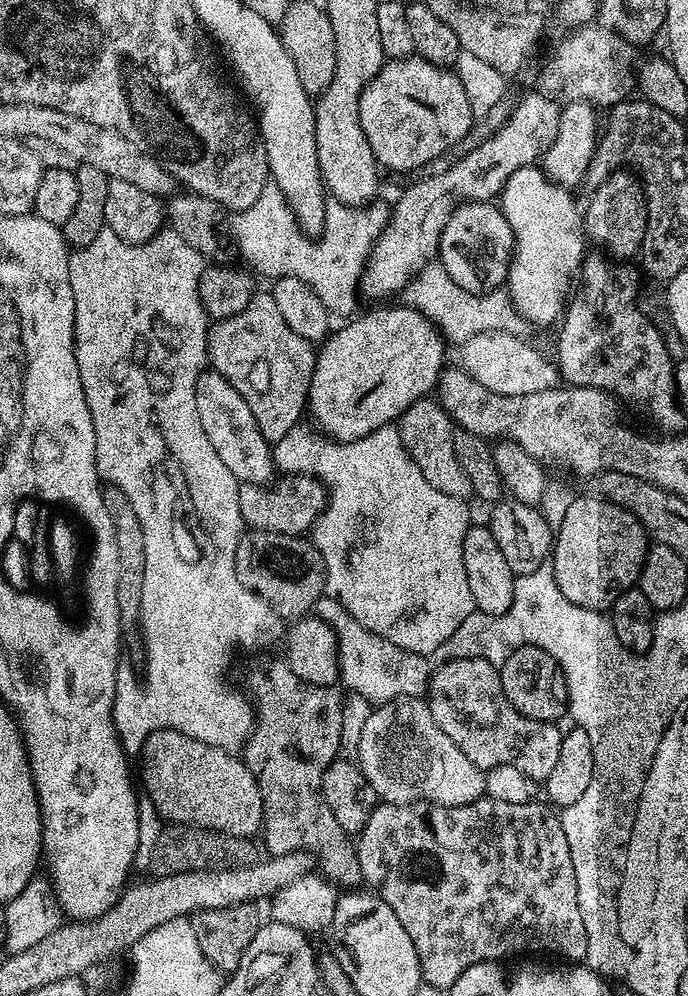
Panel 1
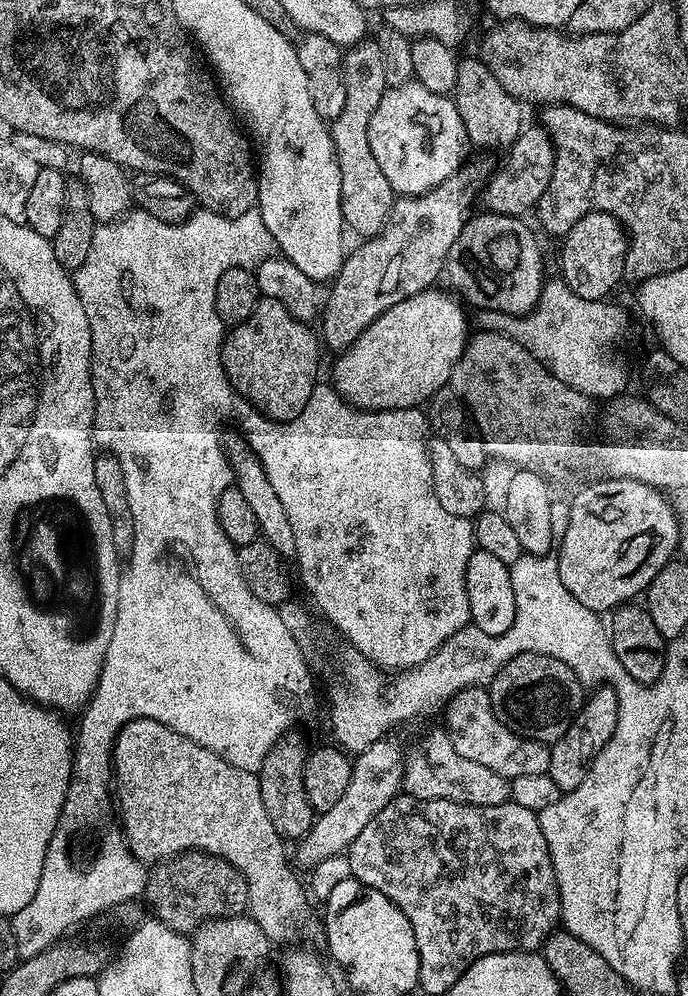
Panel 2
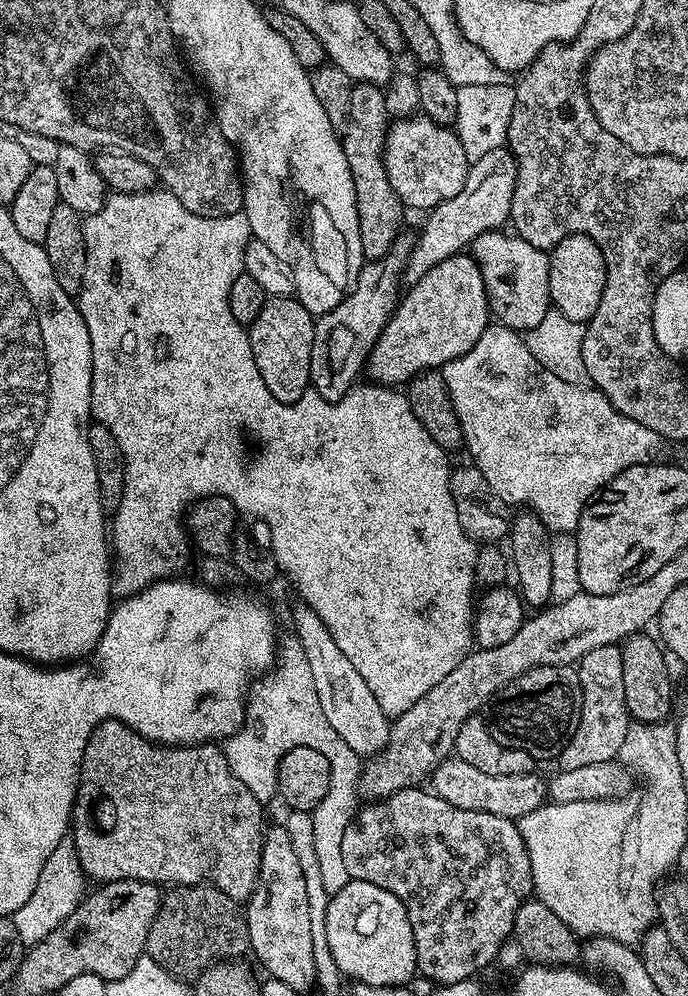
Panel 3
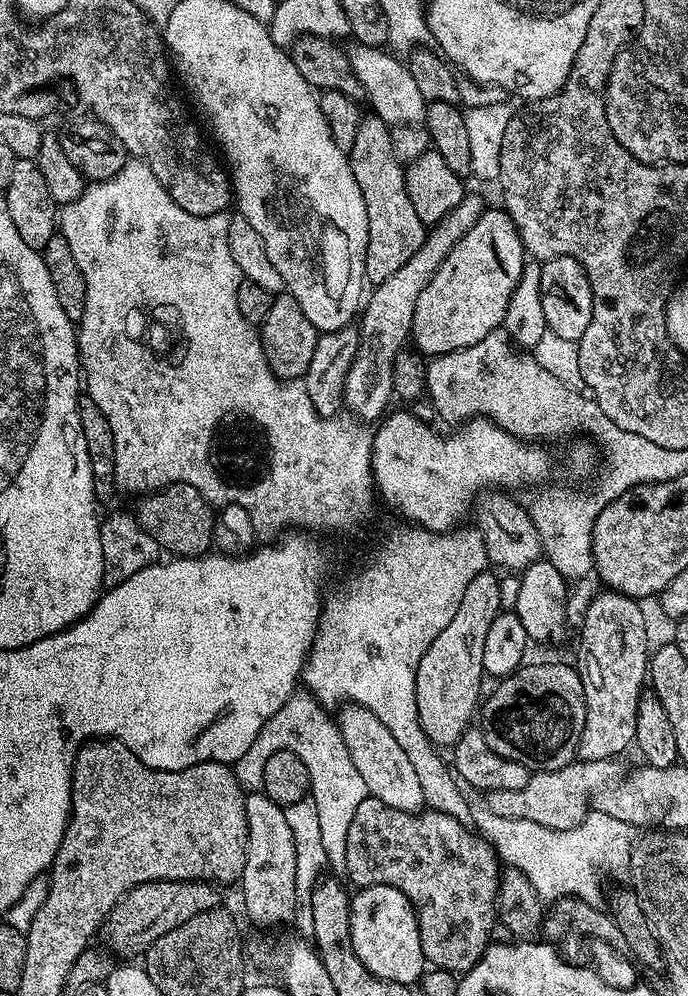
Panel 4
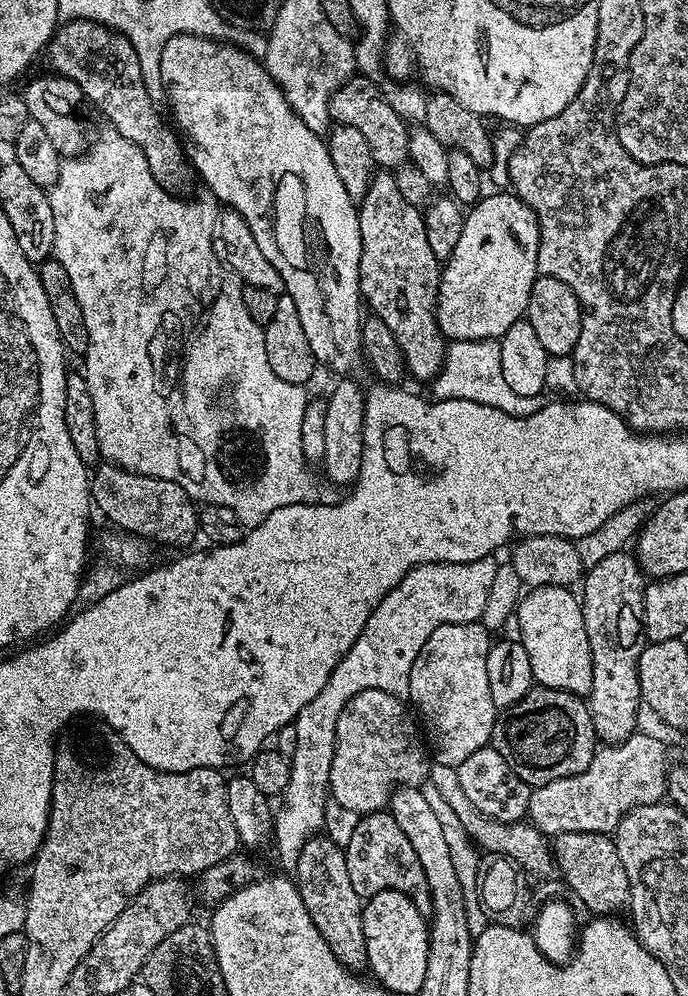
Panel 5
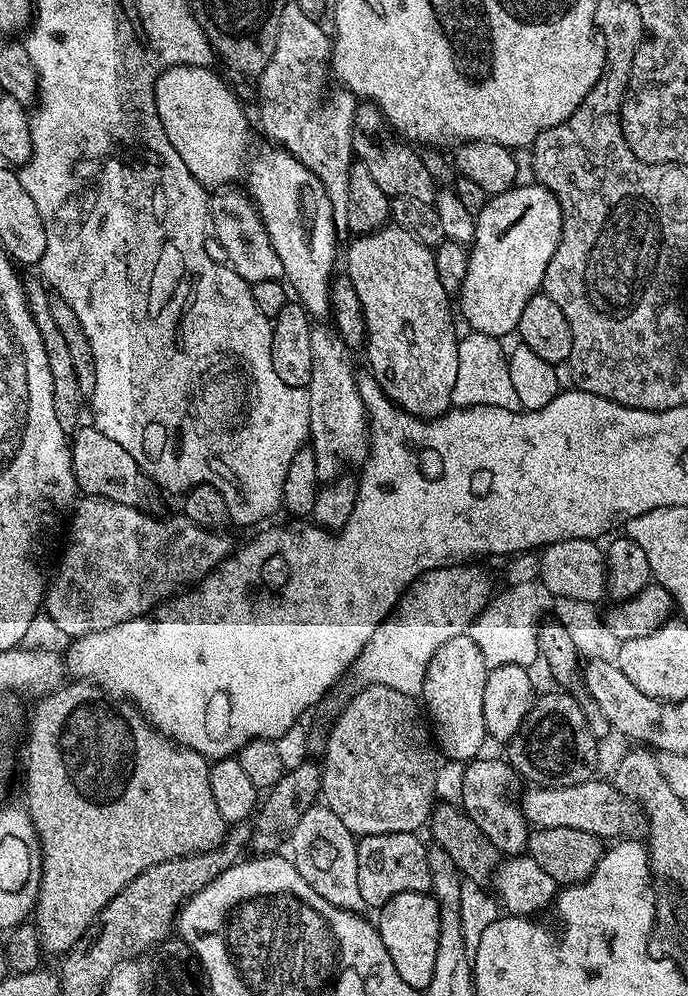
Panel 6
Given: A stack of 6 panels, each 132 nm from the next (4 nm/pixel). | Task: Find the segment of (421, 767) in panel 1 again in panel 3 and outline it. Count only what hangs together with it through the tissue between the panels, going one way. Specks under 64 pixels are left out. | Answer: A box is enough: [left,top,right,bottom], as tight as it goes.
[430,758,546,821]

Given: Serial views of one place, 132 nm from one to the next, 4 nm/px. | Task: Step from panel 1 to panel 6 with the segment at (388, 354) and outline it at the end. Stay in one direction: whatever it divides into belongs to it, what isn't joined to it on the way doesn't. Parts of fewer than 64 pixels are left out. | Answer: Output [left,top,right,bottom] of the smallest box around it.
[458,183,562,338]

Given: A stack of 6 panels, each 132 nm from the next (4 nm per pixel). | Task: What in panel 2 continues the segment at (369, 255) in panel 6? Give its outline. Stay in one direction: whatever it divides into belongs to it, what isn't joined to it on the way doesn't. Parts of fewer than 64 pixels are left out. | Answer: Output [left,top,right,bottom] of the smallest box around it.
[330,38,394,238]

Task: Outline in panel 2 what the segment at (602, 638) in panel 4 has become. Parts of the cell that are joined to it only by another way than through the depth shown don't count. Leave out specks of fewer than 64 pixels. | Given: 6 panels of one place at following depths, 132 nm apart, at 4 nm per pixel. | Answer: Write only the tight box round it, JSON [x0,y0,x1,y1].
[547,686,618,793]

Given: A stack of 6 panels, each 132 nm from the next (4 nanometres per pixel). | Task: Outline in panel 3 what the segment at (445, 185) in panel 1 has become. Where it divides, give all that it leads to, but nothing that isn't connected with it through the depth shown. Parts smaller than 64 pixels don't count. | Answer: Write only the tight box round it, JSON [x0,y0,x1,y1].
[310,238,413,404]

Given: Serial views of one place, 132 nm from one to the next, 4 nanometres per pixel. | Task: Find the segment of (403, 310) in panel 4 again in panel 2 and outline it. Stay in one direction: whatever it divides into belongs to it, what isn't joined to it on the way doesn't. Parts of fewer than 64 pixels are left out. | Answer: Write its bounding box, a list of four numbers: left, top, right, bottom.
[482,127,556,217]

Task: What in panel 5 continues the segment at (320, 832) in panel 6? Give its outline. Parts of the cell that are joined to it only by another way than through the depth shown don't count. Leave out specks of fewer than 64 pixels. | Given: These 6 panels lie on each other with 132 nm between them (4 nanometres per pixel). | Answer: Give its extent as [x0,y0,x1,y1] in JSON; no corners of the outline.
[294,834,367,970]

